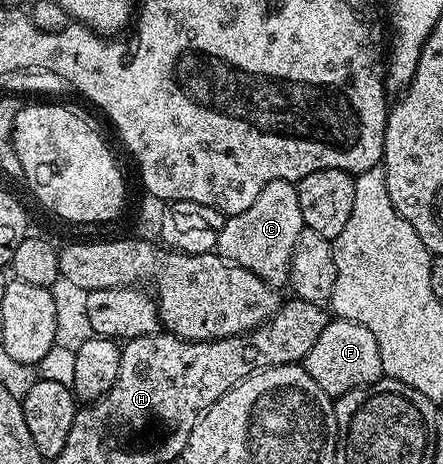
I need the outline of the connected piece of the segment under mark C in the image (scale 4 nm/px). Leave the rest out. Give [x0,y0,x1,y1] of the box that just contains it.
[216,180,306,288]

